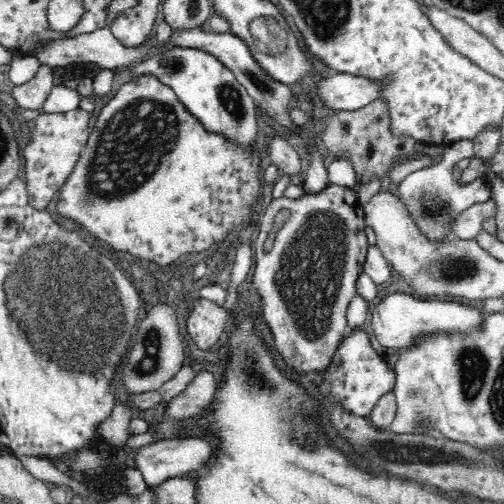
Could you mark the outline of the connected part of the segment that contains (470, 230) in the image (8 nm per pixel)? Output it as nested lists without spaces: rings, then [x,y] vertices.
[[[494,199],[483,203],[474,204],[467,208],[459,217],[456,217],[452,231],[456,233],[459,239],[475,239],[482,232],[484,220],[492,218],[496,214],[496,202]]]

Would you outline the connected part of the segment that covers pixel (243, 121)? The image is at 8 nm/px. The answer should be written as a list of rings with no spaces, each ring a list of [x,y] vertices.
[[[170,47],[162,49],[159,55],[142,61],[142,64],[136,64],[131,73],[135,78],[145,74],[153,75],[161,80],[162,84],[173,88],[180,102],[198,117],[210,132],[221,132],[226,138],[233,138],[243,146],[248,146],[254,140],[258,130],[257,103],[226,63],[218,60],[214,54],[198,48]]]

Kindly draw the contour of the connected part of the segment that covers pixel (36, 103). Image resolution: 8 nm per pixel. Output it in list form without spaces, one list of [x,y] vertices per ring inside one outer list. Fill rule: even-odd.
[[[41,64],[38,72],[24,84],[9,85],[17,104],[26,110],[40,110],[54,85],[54,67]]]

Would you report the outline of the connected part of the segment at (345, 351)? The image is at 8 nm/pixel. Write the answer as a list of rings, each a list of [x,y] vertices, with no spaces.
[[[347,326],[344,336],[342,336],[342,340],[338,344],[338,350],[332,356],[332,364],[324,369],[326,369],[324,384],[320,386],[322,398],[330,398],[334,405],[342,406],[340,409],[346,411],[346,414],[357,417],[370,416],[372,409],[375,407],[375,404],[378,404],[382,396],[393,392],[397,379],[395,369],[390,370],[390,366],[384,360],[384,356],[372,347],[368,334],[360,330],[359,326],[354,326],[354,328]]]

